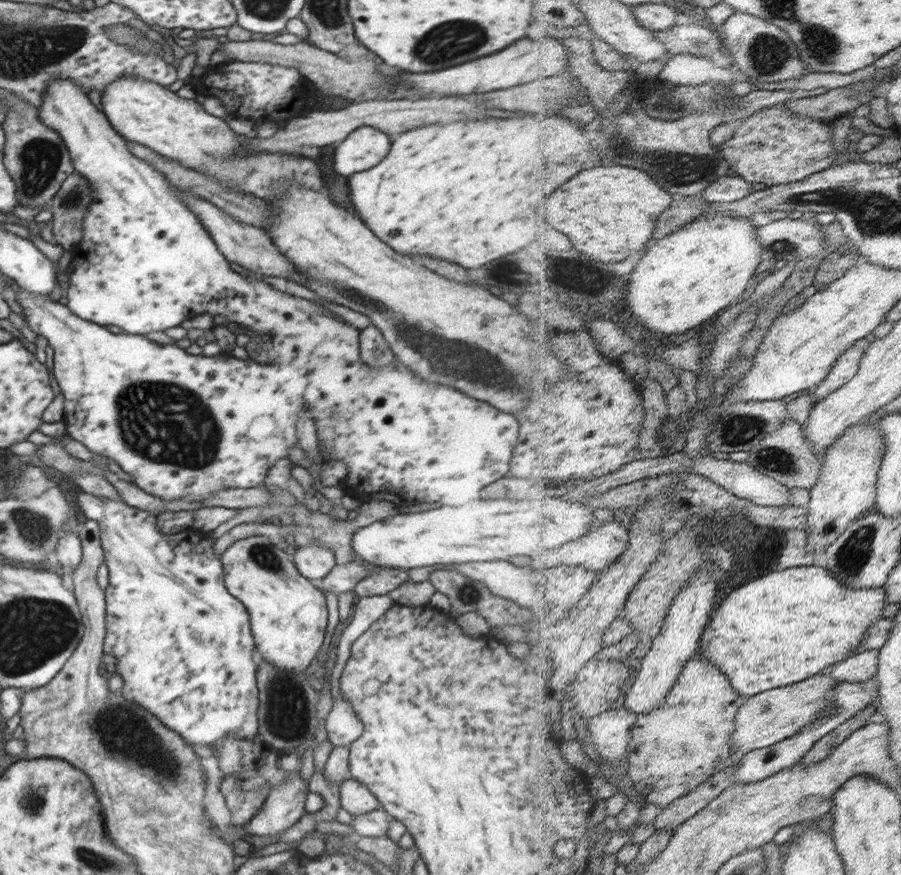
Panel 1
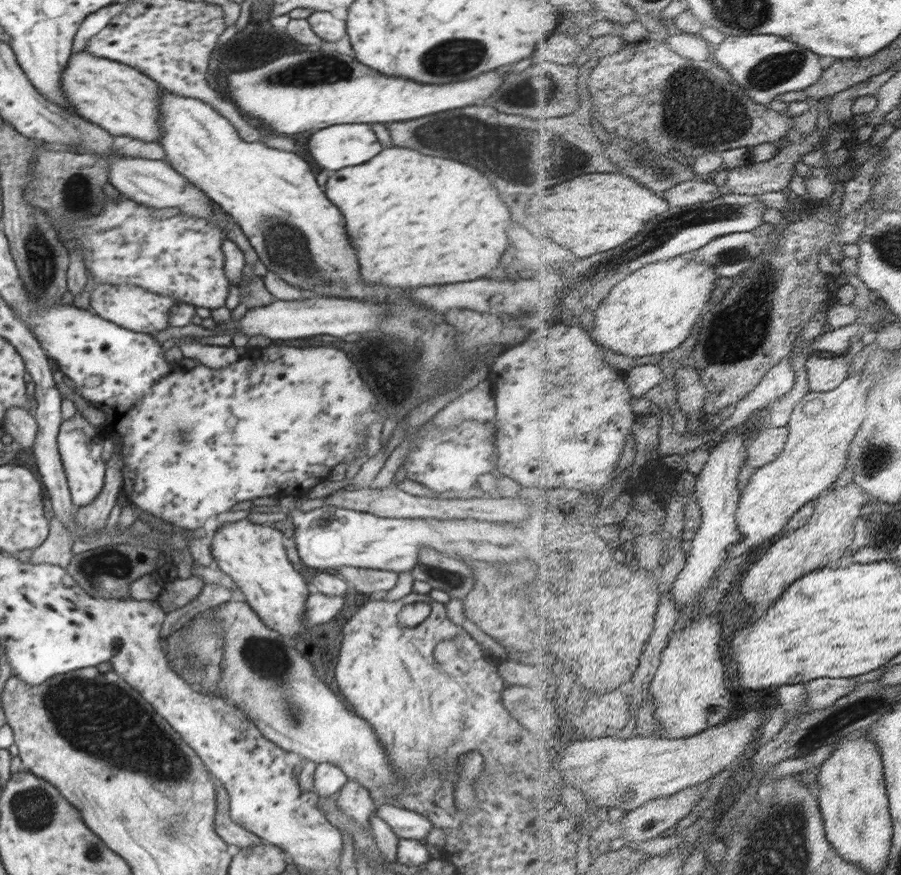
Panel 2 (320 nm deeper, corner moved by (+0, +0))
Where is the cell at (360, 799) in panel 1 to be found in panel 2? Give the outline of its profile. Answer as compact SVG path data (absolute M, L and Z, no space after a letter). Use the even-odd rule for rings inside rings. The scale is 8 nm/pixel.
M347 779L346 784L339 790L337 801L340 810L349 816L351 821L363 829L370 827L370 817L378 806L362 783L355 779Z

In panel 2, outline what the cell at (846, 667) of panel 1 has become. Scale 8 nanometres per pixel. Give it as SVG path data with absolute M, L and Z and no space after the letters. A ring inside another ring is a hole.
M842 677L842 678L819 678L807 683L807 696L809 704L814 711L824 710L834 706L843 696L850 694L864 682L867 677Z

